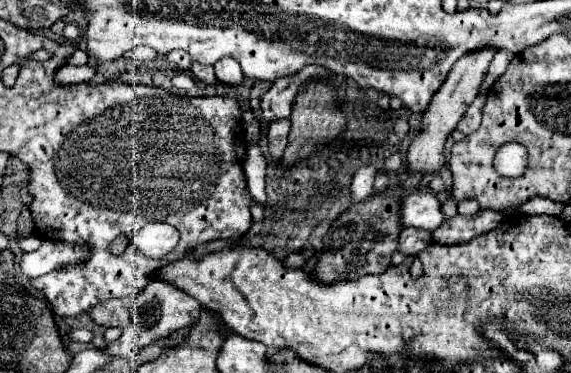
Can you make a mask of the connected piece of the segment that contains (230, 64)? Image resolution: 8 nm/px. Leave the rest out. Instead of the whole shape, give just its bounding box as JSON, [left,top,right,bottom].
[213,57,243,85]

